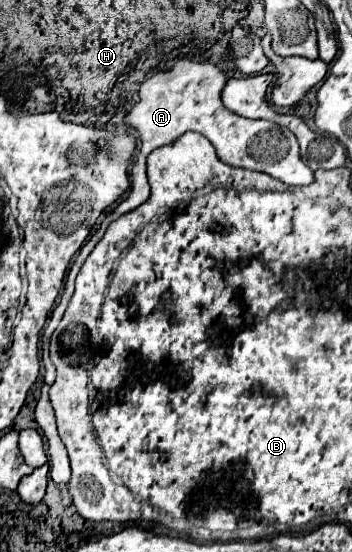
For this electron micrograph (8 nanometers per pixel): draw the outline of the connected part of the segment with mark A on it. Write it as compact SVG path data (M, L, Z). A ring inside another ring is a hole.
M181 60L177 62L171 70L167 72L157 72L151 78L147 78L141 84L139 90L139 102L131 108L131 112L127 114L125 122L129 126L133 126L139 132L141 138L141 150L137 150L135 154L135 162L131 168L131 188L127 192L127 198L111 212L105 216L105 220L101 222L101 226L97 228L97 232L87 240L87 244L81 248L75 264L69 270L69 276L65 280L65 290L59 298L59 304L55 306L51 320L43 332L43 366L45 366L45 374L43 380L45 384L53 384L55 382L55 366L49 358L49 338L51 332L57 328L57 324L63 318L63 312L69 306L69 300L73 296L75 290L75 278L83 266L83 262L87 260L87 256L93 252L93 248L97 246L97 242L103 238L107 226L117 220L121 214L141 206L147 198L149 198L149 182L147 182L147 170L145 170L145 160L147 156L165 144L171 144L173 140L177 140L183 132L193 130L193 132L201 132L217 150L217 156L221 162L229 164L229 166L237 166L237 168L247 168L247 170L257 170L257 172L265 172L273 178L279 178L281 182L289 184L289 186L305 186L311 184L313 180L313 172L303 164L303 160L299 158L299 144L295 140L295 134L289 132L287 128L269 122L269 120L249 120L243 116L237 116L233 112L229 112L223 102L221 102L221 90L227 82L225 72L221 72L215 64L209 62L191 62L191 60Z

